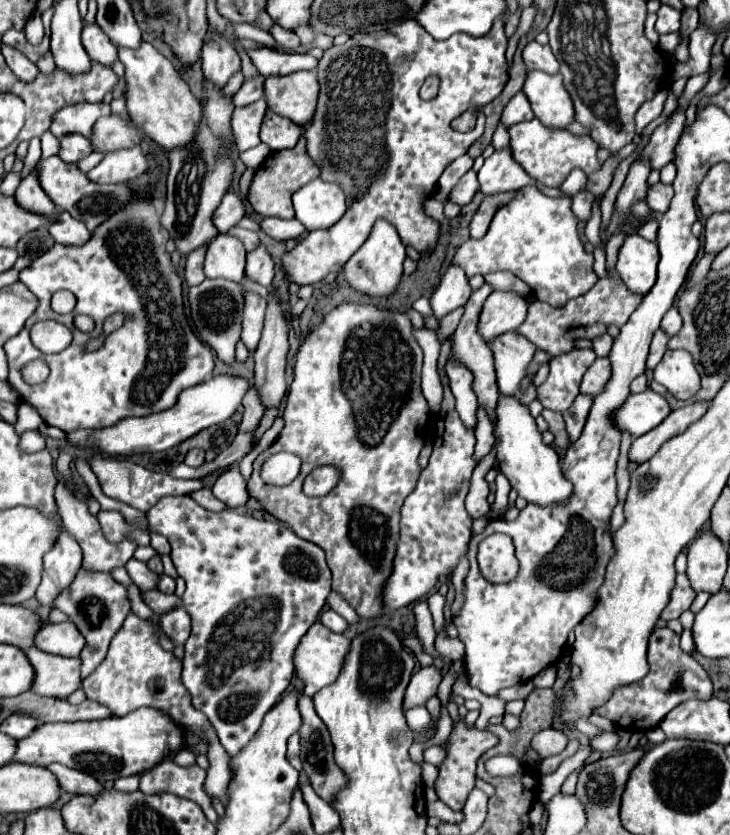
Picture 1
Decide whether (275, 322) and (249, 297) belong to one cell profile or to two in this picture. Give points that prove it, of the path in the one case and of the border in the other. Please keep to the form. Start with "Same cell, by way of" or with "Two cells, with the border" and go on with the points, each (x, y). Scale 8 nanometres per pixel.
Two cells, with the border (253, 353), (256, 351), (256, 348), (260, 343), (264, 331), (265, 313), (267, 310), (267, 298)

